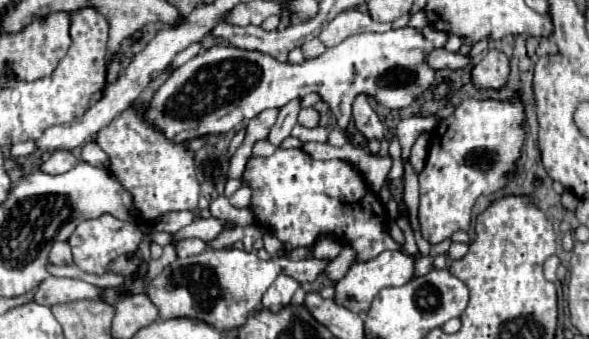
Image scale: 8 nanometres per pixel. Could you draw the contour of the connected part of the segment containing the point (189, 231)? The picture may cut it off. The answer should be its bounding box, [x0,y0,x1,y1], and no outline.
[176,216,232,242]

